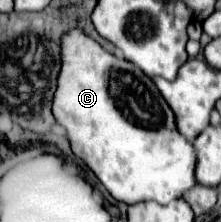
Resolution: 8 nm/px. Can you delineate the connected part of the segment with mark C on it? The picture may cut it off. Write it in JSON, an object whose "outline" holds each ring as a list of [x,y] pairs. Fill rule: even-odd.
{"outline":[[[72,31],[68,37],[64,37],[62,57],[64,65],[54,95],[52,113],[56,121],[66,127],[74,155],[94,171],[94,175],[116,201],[126,205],[136,205],[142,201],[168,205],[176,199],[182,199],[188,189],[196,187],[196,151],[192,143],[188,143],[178,131],[170,105],[164,101],[148,75],[144,75],[126,59],[104,51],[94,39],[80,31]]]}

